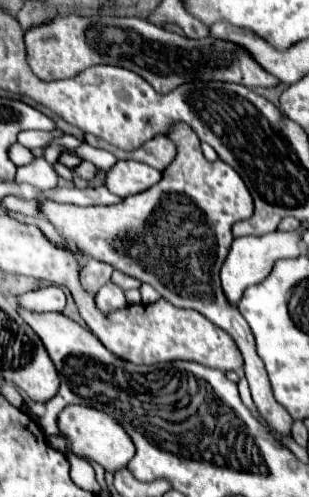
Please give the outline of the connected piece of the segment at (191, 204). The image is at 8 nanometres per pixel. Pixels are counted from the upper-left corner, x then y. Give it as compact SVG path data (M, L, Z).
M173 123L167 137L175 143L177 155L161 171L161 181L147 191L129 195L121 203L107 207L81 207L41 199L39 209L65 241L71 241L85 257L109 263L121 273L151 285L175 307L195 309L225 329L245 359L245 377L259 415L277 435L291 437L293 419L273 399L271 381L255 351L257 345L251 327L247 327L237 307L227 303L219 283L219 269L233 243L231 225L253 215L251 193L231 165L221 159L205 159L199 137L187 123Z

